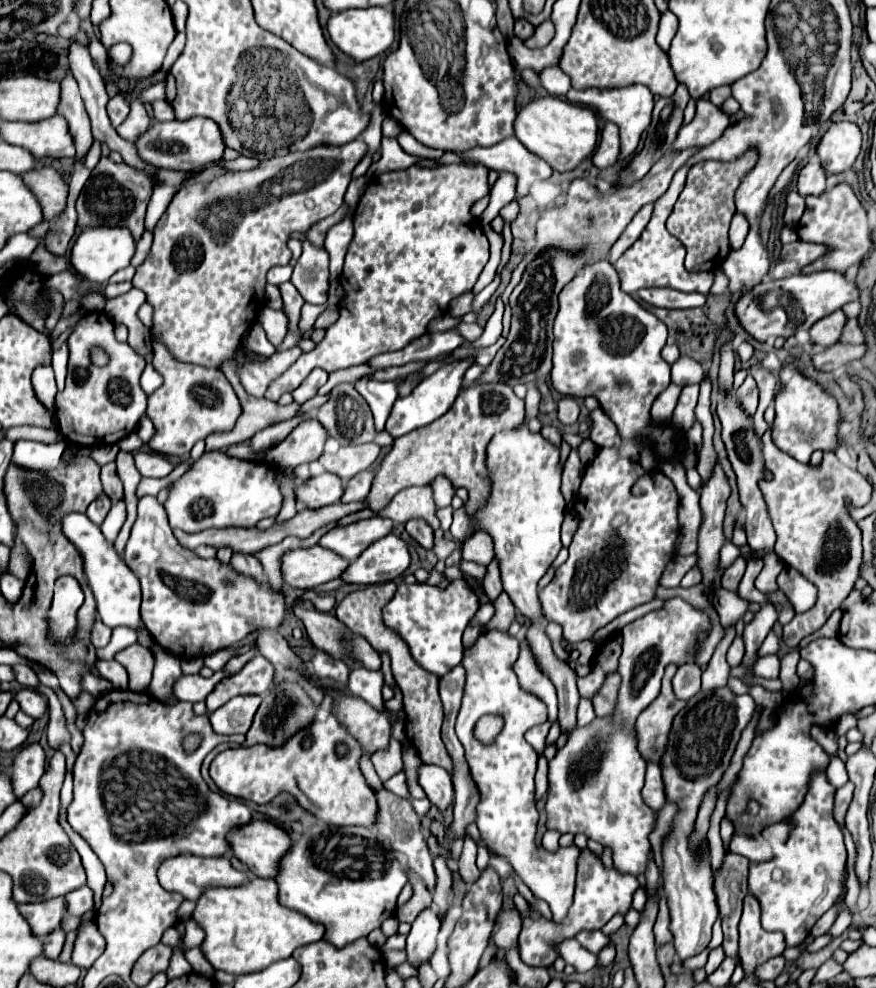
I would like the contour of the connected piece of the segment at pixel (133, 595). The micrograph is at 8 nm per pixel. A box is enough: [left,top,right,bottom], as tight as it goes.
[62,513,144,631]

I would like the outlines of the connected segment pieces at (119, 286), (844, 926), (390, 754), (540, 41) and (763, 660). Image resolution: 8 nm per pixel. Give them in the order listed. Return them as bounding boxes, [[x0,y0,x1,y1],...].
[[104,281,132,299],[824,910,852,939],[372,741,402,781],[524,19,554,49],[752,655,780,677]]

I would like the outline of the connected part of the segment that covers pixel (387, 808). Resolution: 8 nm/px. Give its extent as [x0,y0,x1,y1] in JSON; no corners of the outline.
[374,789,436,891]

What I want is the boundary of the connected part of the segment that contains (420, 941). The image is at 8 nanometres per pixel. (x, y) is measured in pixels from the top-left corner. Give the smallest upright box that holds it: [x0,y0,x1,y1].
[406,909,440,969]

